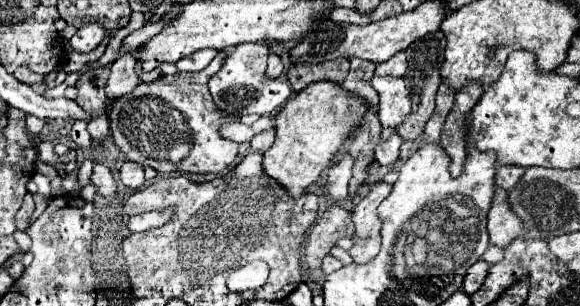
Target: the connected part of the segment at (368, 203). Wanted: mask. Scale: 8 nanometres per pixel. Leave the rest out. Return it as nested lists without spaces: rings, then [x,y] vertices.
[[[376,184],[372,192],[358,202],[358,206],[352,212],[352,222],[356,226],[358,242],[350,248],[350,256],[356,264],[370,262],[378,250],[380,250],[380,228],[382,220],[376,214],[378,204],[390,194],[390,184]]]

